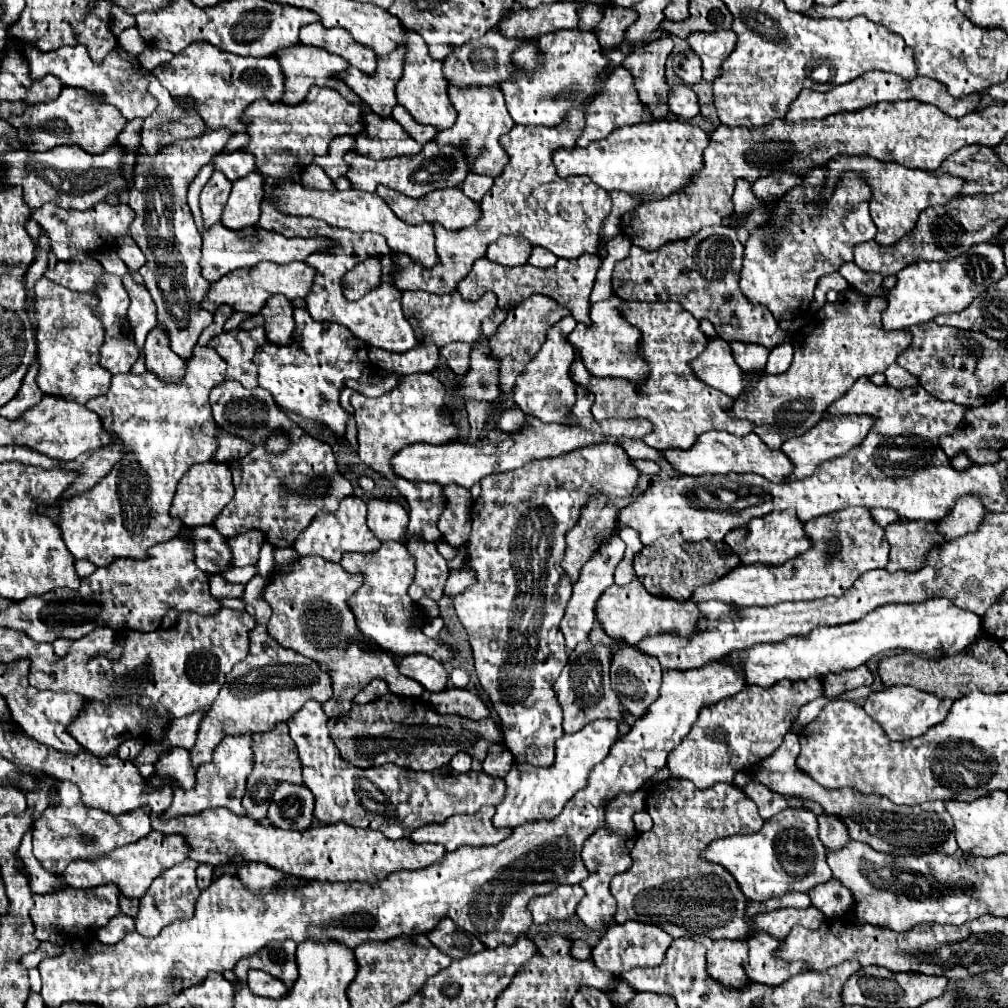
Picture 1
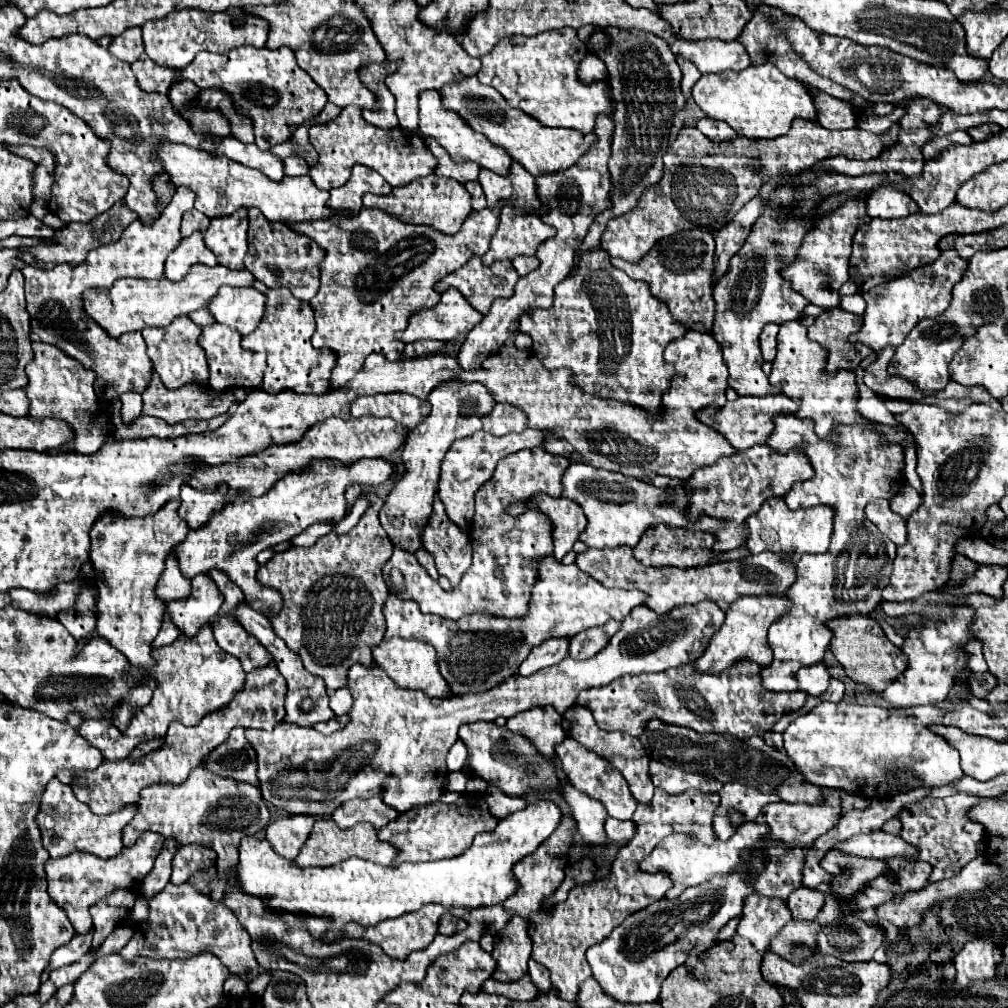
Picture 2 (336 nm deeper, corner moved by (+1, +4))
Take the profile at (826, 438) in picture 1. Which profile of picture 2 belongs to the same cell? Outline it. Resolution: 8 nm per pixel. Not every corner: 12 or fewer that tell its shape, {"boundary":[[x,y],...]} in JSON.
{"boundary":[[752,446],[698,468],[690,522],[718,518],[714,550],[748,538],[748,516],[814,476],[800,450]]}

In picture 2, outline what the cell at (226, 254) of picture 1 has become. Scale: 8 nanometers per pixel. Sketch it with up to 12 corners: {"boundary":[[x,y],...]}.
{"boundary":[[202,232],[180,240],[164,278],[182,280],[196,262],[216,264]]}

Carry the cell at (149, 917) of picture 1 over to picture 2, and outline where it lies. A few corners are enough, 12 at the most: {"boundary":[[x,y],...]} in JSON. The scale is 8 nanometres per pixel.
{"boundary":[[190,884],[150,898],[118,954],[218,956],[250,982],[262,970],[230,908]]}

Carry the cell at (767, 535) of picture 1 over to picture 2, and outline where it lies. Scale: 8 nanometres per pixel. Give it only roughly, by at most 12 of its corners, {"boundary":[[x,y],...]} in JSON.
{"boundary":[[770,498],[748,518],[752,554],[822,554],[832,506]]}

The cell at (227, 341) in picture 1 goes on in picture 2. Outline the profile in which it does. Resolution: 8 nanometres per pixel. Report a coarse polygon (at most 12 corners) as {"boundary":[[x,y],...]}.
{"boundary":[[218,322],[198,344],[214,392],[260,388],[266,356],[244,350],[242,334]]}

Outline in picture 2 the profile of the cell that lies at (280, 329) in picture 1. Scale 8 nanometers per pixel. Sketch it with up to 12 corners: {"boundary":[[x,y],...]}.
{"boundary":[[222,286],[208,312],[216,322],[250,334],[264,316],[266,296]]}

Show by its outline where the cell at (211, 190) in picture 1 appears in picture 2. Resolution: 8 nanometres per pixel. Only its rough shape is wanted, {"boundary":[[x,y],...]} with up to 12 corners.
{"boundary":[[188,210],[182,216],[180,232],[190,236],[196,230],[204,232],[210,218]]}

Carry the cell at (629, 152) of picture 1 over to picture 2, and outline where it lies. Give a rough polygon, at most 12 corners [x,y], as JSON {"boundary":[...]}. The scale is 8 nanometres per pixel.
{"boundary":[[476,76],[442,102],[532,176],[570,168],[594,134],[542,126]]}

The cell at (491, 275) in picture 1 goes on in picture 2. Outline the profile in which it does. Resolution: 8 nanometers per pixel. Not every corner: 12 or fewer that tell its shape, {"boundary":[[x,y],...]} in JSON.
{"boundary":[[474,256],[438,280],[442,294],[456,288],[486,314],[496,298],[514,294],[510,260],[484,266]]}

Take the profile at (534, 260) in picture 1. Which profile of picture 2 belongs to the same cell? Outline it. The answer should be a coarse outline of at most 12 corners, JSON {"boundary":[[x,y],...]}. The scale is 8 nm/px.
{"boundary":[[518,256],[512,260],[512,266],[520,276],[536,270],[536,256]]}

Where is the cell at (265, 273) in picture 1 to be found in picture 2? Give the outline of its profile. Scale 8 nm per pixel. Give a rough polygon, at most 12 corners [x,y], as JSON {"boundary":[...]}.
{"boundary":[[194,266],[170,282],[118,278],[84,312],[112,338],[206,308],[248,270]]}

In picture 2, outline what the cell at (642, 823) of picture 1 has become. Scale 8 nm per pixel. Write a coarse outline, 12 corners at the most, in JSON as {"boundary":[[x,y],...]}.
{"boundary":[[606,818],[606,834],[614,842],[628,842],[636,834],[630,820]]}

